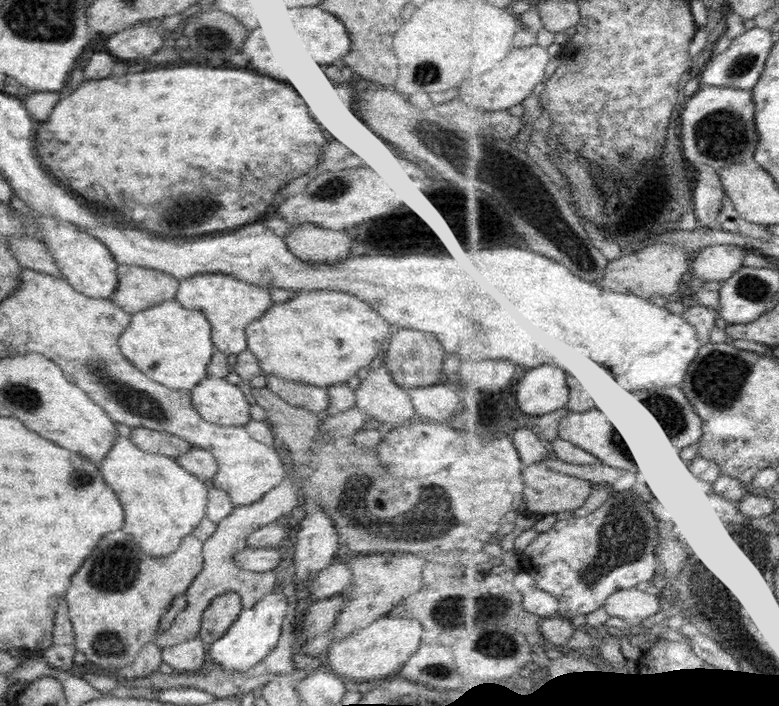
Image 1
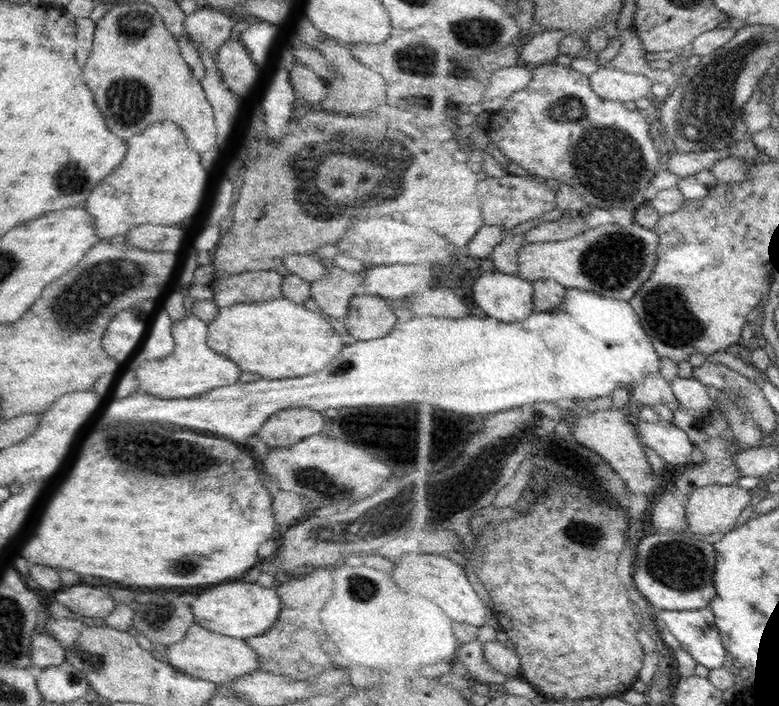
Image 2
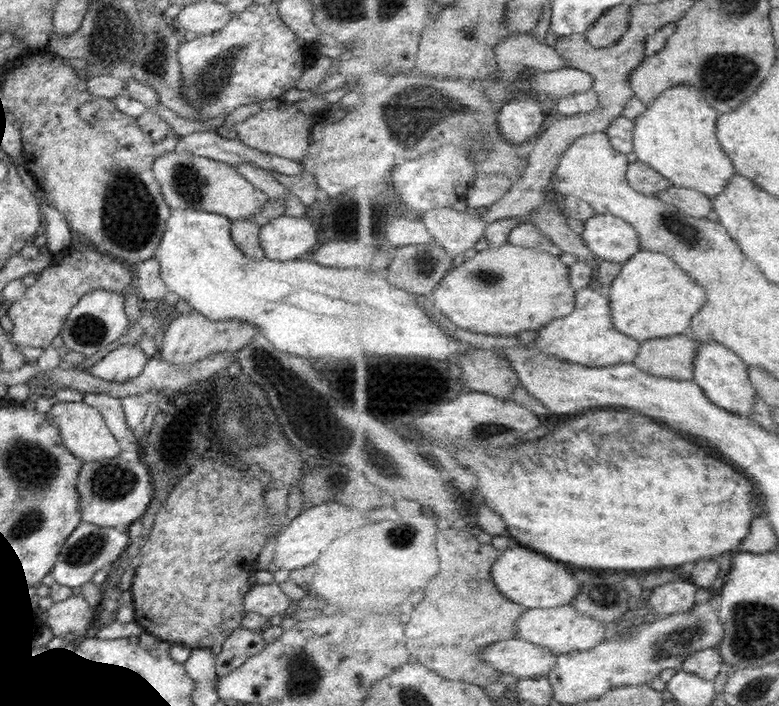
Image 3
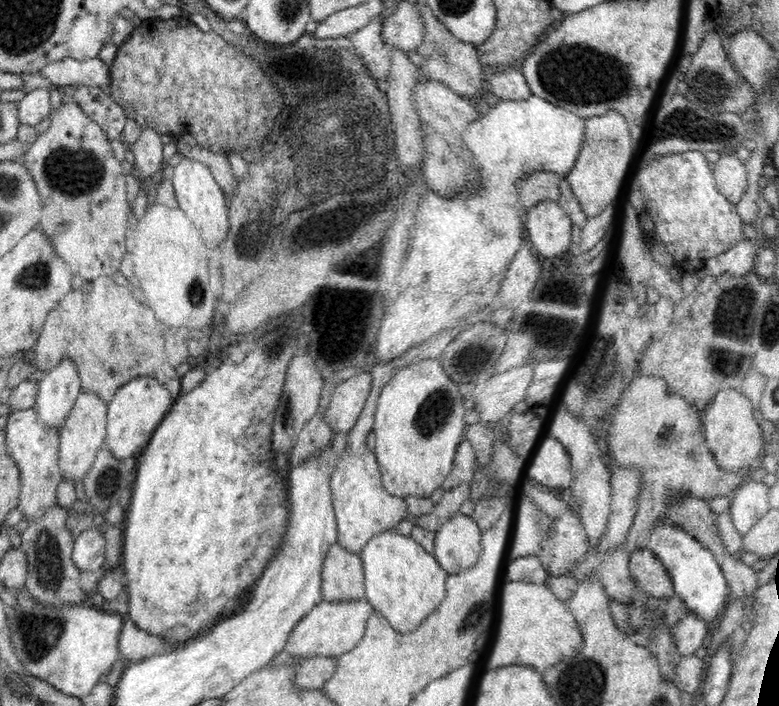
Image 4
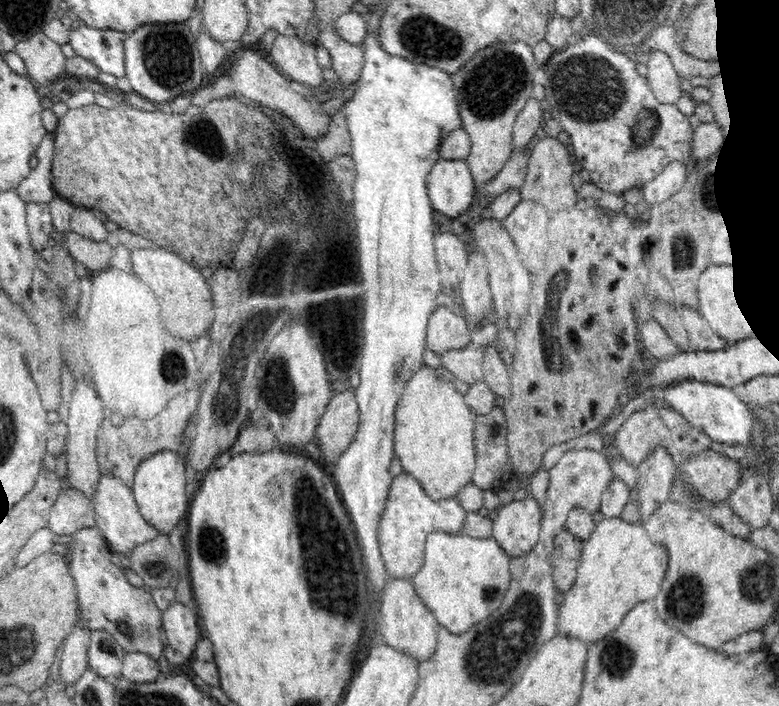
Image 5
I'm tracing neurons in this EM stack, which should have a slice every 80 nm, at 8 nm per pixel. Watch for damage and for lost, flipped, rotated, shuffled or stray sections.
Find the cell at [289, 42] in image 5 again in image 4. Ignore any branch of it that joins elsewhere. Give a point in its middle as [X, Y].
[404, 30]

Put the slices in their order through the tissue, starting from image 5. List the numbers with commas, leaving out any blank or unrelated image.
5, 2, 1, 3, 4

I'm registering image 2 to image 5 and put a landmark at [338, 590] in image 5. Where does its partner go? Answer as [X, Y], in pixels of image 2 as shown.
[125, 445]

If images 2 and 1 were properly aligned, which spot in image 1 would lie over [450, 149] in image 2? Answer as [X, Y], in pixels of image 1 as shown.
[485, 534]

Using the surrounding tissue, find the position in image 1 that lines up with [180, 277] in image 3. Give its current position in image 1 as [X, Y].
[666, 333]

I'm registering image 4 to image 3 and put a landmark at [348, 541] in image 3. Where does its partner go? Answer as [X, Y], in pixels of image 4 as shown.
[192, 242]

